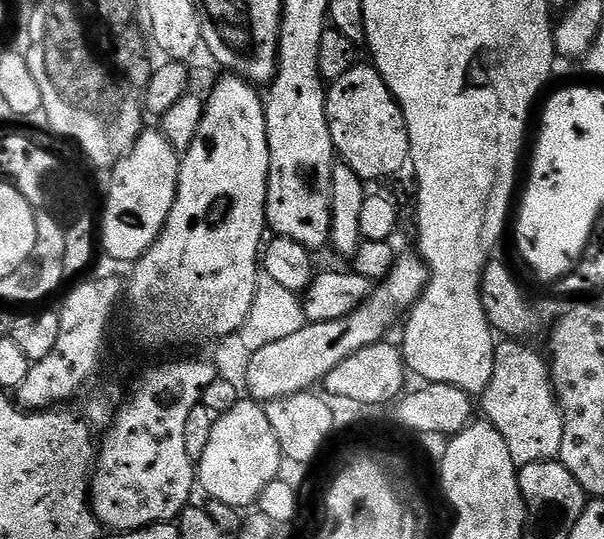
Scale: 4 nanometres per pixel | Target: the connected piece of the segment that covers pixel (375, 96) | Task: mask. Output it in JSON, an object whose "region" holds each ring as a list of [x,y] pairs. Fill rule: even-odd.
{"region":[[[357,64],[327,87],[324,99],[333,151],[360,178],[392,178],[410,162],[404,114],[375,66]]]}

